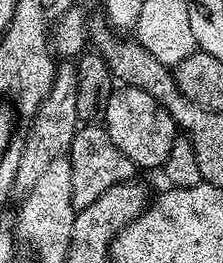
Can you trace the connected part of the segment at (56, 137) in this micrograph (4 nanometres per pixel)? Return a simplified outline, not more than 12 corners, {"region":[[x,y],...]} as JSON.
{"region":[[56,68],[32,116],[17,192],[34,189],[78,124],[76,68]]}

